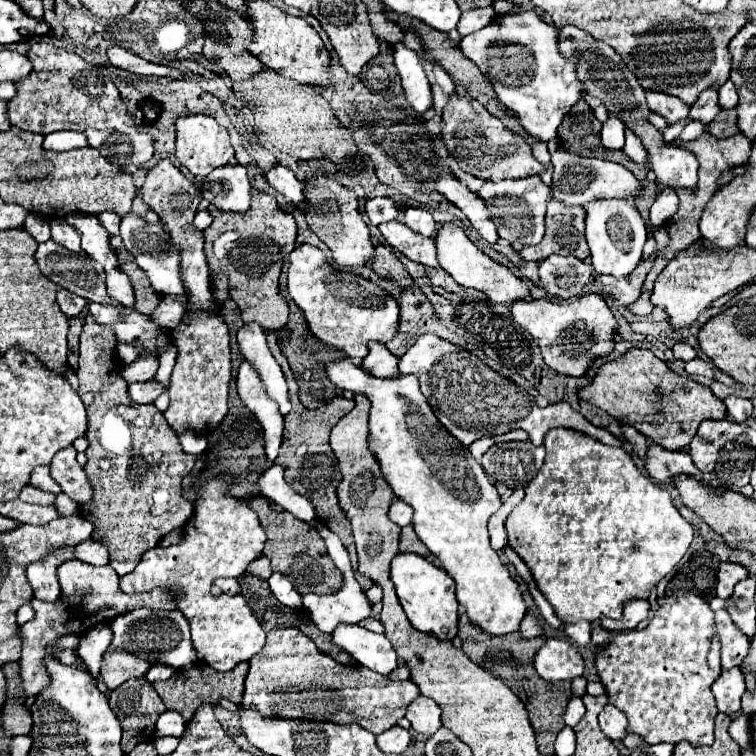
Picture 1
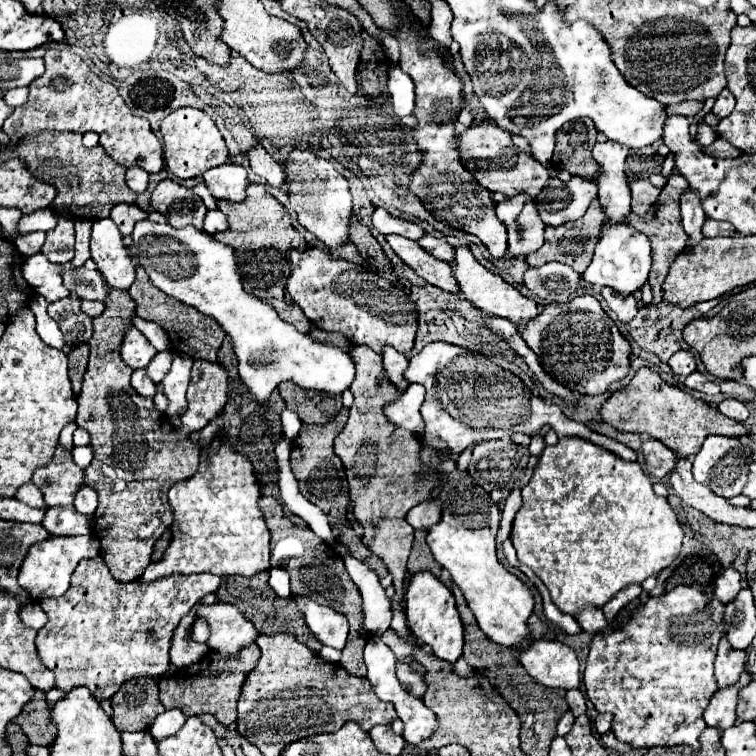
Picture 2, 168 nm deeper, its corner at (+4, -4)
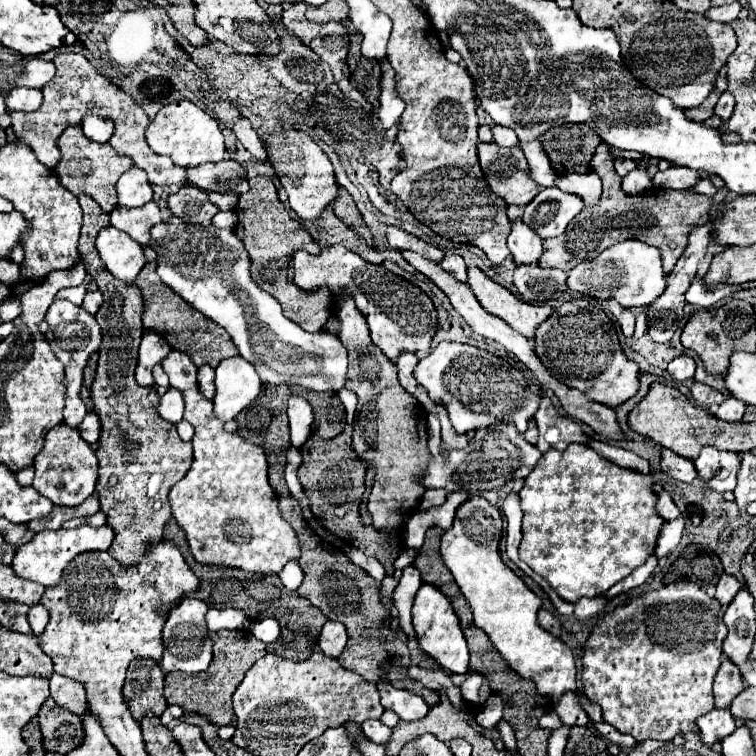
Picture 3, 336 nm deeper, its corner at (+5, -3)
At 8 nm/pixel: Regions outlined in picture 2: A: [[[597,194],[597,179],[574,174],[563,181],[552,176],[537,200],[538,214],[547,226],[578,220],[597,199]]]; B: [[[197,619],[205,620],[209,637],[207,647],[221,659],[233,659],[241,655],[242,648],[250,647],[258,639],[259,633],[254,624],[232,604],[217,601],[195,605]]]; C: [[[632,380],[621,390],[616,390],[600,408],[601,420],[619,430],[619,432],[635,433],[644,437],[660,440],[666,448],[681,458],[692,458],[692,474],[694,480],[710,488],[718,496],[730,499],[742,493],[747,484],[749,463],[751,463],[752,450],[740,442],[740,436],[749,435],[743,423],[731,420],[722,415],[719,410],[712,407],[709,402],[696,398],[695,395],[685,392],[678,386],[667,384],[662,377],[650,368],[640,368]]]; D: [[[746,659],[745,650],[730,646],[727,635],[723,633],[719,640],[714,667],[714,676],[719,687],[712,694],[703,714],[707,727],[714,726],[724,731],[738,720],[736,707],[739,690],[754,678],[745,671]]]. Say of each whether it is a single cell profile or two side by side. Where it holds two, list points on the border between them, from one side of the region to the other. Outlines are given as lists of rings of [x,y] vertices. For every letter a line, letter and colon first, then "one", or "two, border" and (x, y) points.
A: one
B: one
C: two, border (739, 437), (709, 434), (692, 457)
D: two, border (744, 670), (734, 683), (719, 687)

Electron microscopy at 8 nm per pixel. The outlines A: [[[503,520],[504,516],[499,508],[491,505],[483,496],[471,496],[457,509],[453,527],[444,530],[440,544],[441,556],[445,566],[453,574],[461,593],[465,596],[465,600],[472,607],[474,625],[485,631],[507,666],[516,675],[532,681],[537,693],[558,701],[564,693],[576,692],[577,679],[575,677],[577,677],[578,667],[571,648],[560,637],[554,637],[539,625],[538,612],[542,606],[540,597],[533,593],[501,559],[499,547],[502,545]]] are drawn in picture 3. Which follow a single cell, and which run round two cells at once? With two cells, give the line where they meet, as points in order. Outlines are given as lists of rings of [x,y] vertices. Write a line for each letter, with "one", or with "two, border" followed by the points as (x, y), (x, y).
A: one

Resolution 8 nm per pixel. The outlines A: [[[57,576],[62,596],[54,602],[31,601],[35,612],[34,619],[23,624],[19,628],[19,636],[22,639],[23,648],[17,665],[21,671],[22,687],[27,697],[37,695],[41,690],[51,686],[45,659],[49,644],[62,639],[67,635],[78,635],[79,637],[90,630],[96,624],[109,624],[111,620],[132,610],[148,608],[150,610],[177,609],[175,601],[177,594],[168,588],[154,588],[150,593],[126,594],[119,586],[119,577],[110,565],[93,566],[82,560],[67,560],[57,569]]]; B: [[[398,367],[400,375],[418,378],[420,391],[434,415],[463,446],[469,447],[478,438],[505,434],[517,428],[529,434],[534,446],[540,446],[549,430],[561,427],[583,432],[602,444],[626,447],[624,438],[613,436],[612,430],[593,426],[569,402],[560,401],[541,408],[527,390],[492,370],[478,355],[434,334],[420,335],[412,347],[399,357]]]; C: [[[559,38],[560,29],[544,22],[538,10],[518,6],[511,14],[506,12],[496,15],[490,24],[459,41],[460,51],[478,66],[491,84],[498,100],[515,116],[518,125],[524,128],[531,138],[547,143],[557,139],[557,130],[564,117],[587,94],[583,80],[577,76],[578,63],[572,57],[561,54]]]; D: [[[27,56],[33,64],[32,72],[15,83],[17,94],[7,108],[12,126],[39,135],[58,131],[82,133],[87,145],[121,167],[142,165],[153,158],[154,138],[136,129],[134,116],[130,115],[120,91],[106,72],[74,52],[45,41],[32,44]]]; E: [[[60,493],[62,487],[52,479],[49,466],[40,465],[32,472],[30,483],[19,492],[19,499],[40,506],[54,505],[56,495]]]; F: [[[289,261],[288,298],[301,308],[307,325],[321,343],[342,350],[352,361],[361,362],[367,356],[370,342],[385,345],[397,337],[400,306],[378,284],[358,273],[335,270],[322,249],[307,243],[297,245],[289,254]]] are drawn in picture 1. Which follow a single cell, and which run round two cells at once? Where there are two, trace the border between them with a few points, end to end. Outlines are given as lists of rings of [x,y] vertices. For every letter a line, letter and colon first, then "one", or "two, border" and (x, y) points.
A: one
B: one
C: one
D: one
E: two, border (29, 484), (42, 489), (55, 495)
F: one

